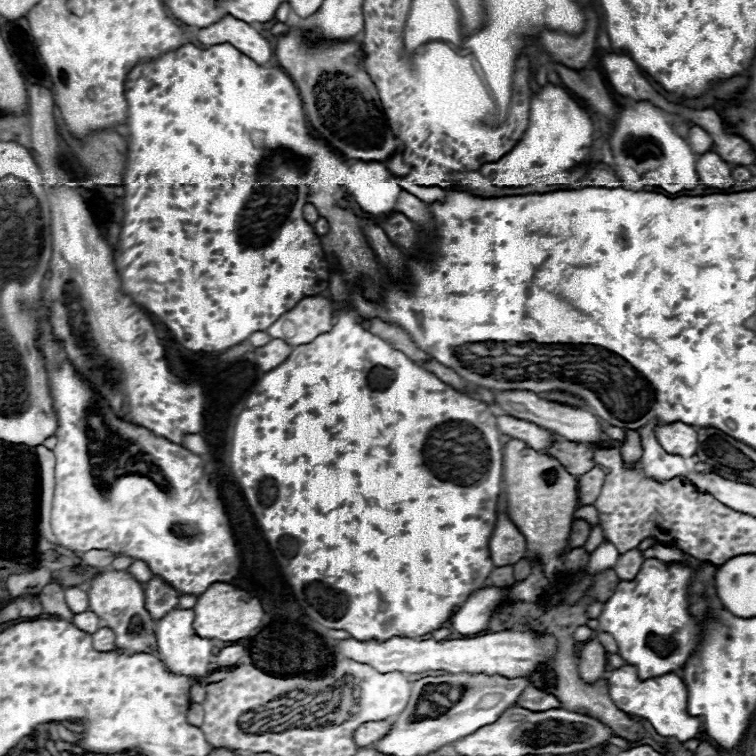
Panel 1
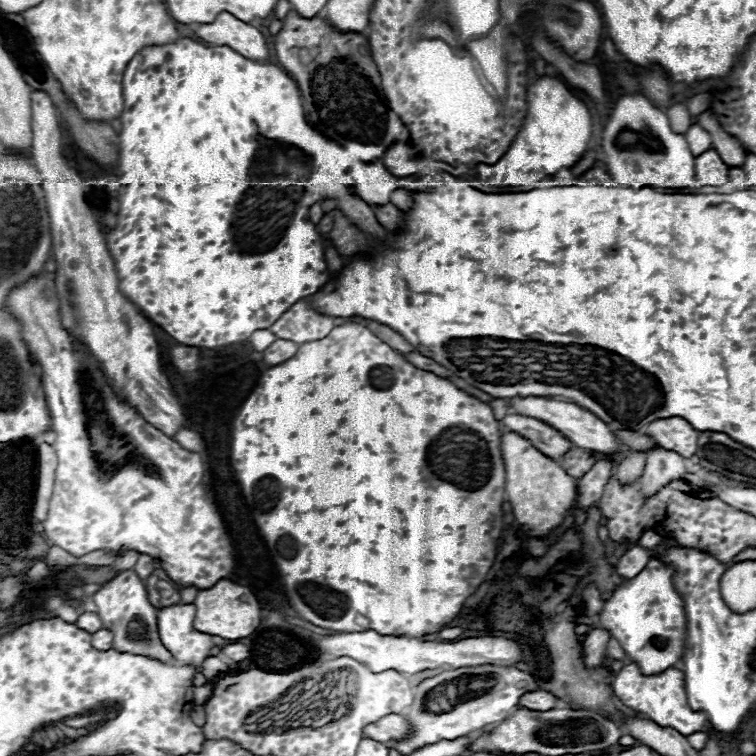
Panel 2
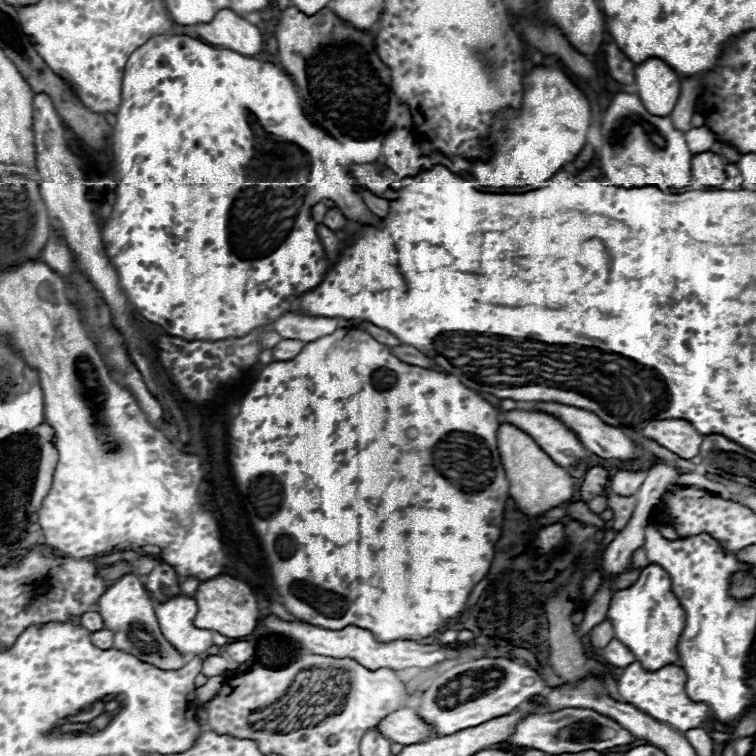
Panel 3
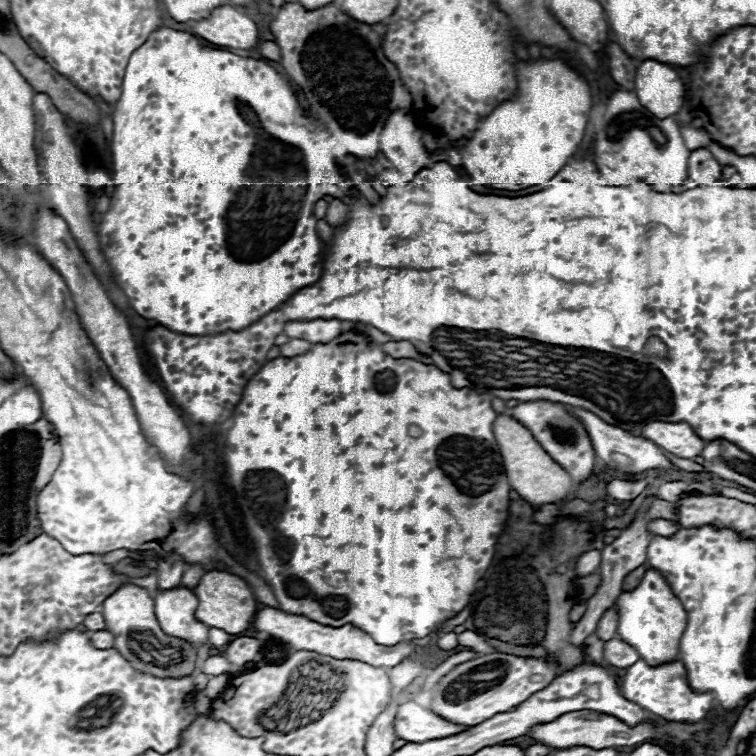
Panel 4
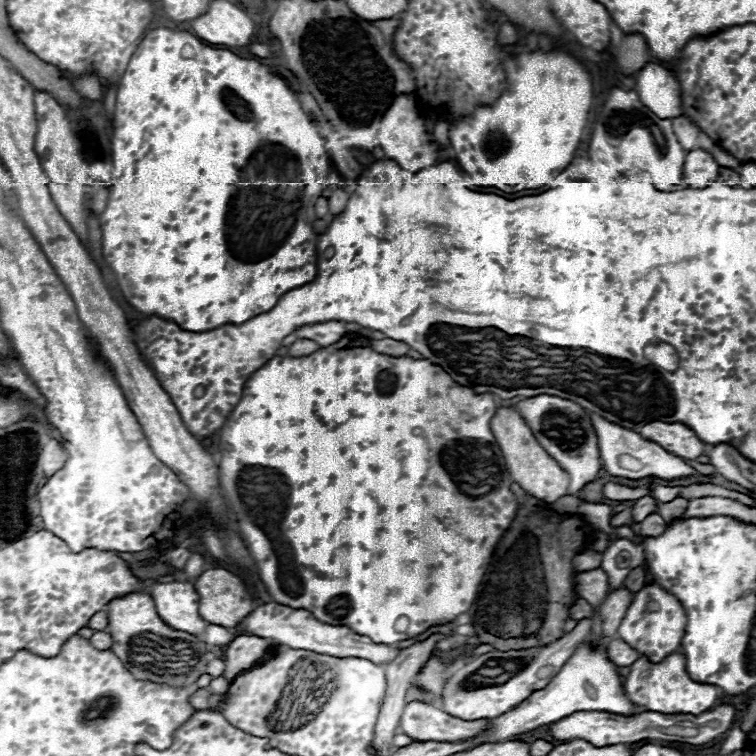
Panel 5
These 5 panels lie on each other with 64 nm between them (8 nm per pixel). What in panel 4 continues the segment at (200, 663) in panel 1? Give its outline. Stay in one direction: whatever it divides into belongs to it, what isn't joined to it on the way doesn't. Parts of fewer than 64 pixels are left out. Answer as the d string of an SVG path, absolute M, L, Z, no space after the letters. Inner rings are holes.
M186 586L154 592L154 610L162 630L192 644L206 642L208 638L208 626L196 620L196 608L198 598Z

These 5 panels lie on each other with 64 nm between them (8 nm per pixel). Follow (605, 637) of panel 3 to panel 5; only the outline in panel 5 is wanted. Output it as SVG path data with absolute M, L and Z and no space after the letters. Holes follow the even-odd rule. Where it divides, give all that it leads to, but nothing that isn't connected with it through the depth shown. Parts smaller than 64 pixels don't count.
M622 584L620 588L616 588L614 592L610 592L606 596L606 600L602 602L602 608L600 608L600 614L602 614L602 630L606 636L614 638L616 636L616 630L632 602L632 592Z

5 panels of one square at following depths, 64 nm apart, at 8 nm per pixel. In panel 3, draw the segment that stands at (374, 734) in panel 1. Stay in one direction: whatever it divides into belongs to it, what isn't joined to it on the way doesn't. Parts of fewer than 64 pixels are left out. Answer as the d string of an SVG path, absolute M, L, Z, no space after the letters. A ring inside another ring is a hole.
M400 708L396 712L392 712L390 716L386 716L380 722L380 730L386 738L390 738L392 742L400 742L400 744L416 744L416 742L424 742L434 738L434 730L430 728L430 724L426 724L418 712L414 708Z

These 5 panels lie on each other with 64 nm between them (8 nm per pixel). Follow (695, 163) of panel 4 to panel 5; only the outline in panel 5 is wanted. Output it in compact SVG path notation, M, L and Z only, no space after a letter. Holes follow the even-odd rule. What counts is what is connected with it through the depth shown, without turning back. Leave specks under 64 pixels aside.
M690 150L684 160L684 184L692 188L706 188L718 180L720 166L712 154L704 150Z

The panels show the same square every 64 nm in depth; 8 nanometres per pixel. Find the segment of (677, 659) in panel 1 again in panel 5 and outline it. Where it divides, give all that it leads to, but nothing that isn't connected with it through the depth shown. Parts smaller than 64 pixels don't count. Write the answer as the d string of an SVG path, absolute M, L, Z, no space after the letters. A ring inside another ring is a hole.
M652 582L634 596L632 604L626 610L626 616L618 626L618 636L634 650L644 654L650 662L662 662L668 654L680 648L684 626L686 626L686 614L680 602Z

